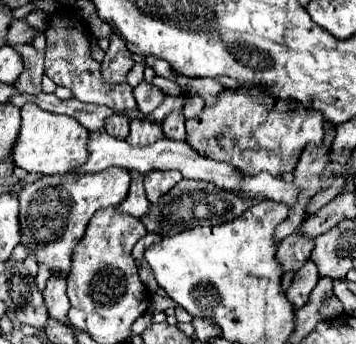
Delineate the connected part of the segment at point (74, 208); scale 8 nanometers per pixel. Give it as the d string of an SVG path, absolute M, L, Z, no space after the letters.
M104 169L102 173L64 173L40 177L18 191L22 243L28 255L34 253L36 263L44 263L50 275L68 275L72 269L74 247L86 233L86 225L96 211L116 207L126 199L130 189L130 173L126 169Z

